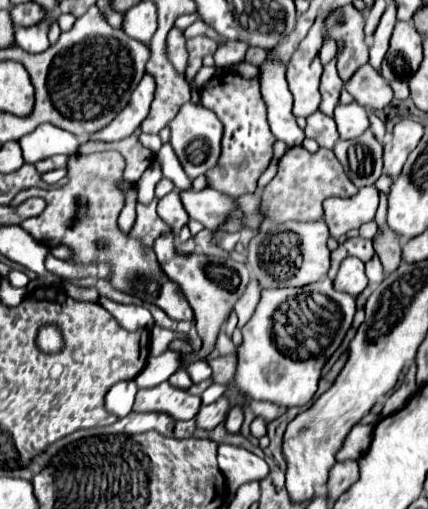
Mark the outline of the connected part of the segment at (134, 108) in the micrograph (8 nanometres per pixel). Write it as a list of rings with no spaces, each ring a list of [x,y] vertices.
[[[145,73],[139,87],[133,91],[127,107],[105,129],[91,135],[91,139],[111,143],[111,141],[121,141],[129,137],[147,117],[151,101],[153,101],[153,93],[155,93],[155,79],[149,73]]]

